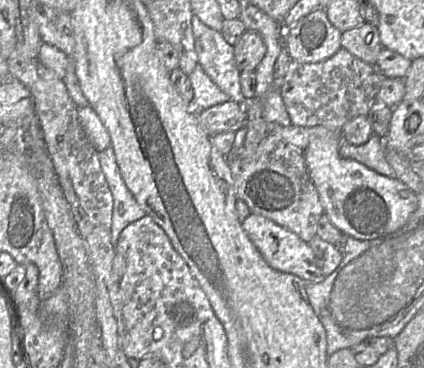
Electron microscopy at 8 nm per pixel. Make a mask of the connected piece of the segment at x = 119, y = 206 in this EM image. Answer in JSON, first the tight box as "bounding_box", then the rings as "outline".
{"bounding_box":[98,146,147,245],"outline":[[[109,146],[98,151],[98,156],[101,170],[113,197],[111,240],[116,245],[122,230],[147,213],[138,205],[133,194],[127,188],[117,165],[113,148]]]}

